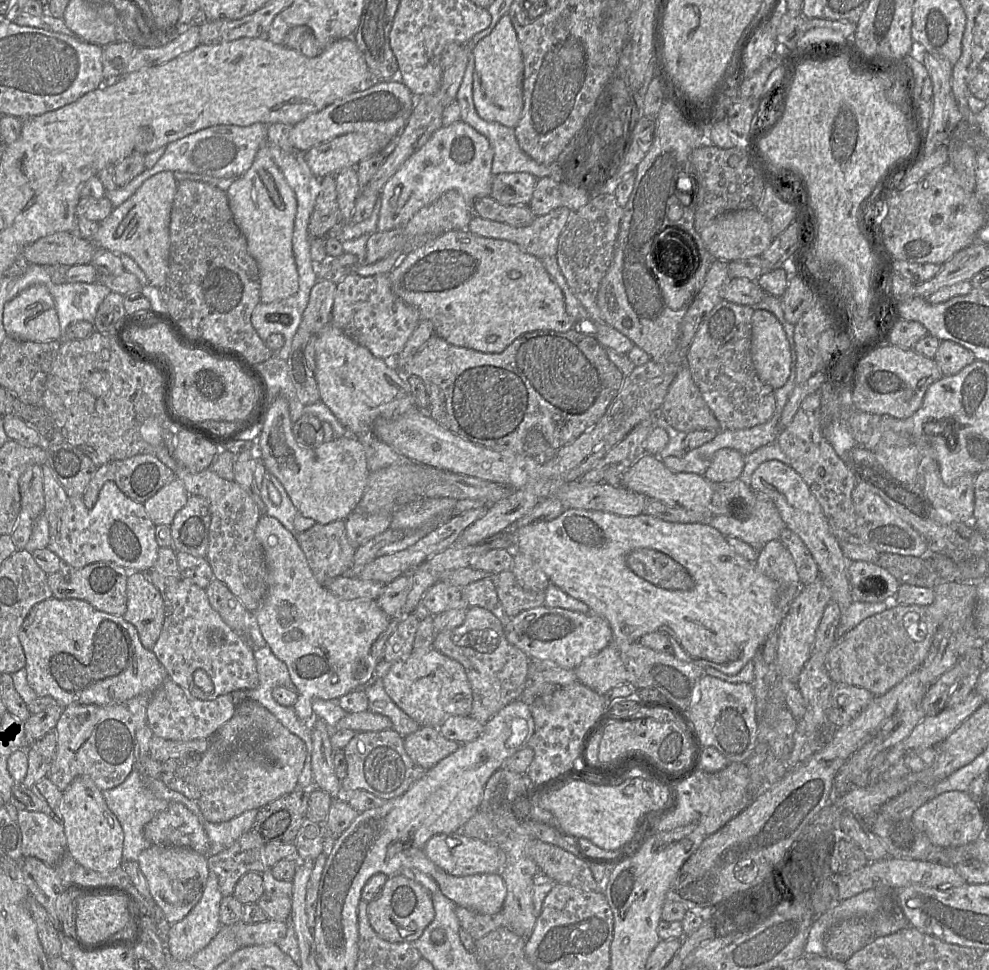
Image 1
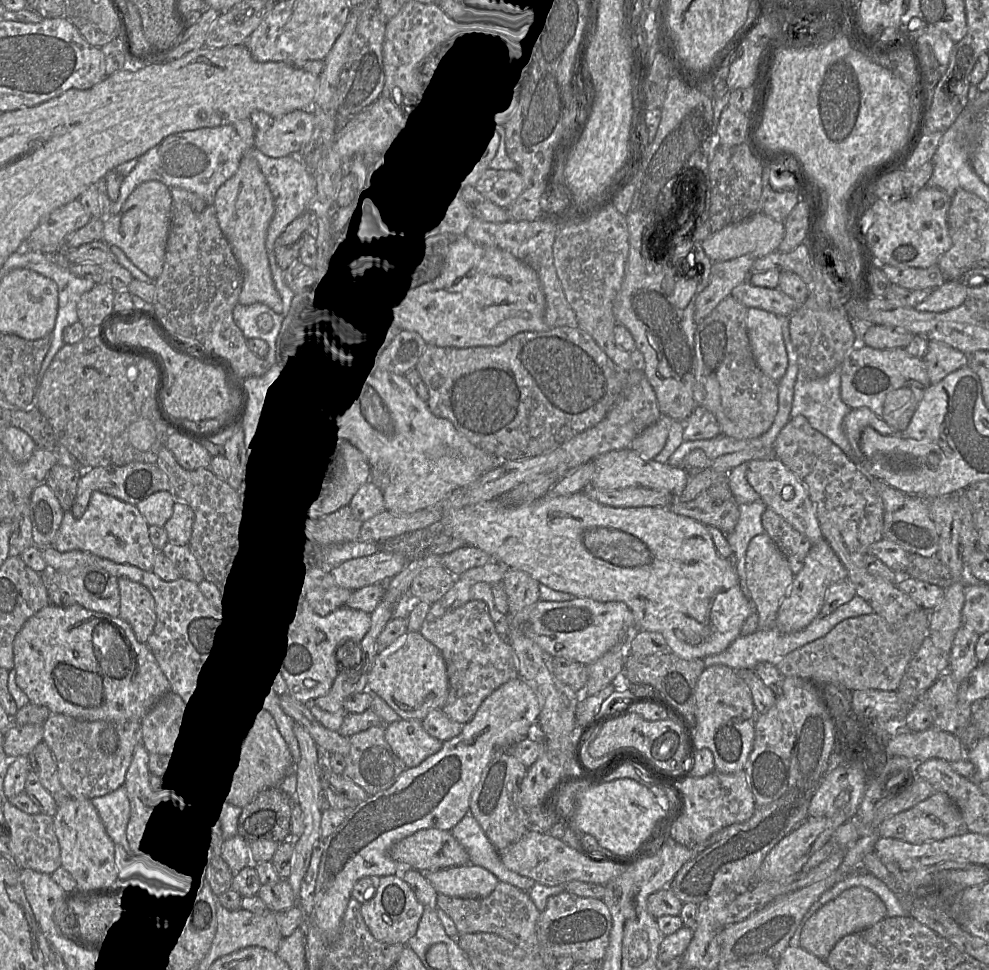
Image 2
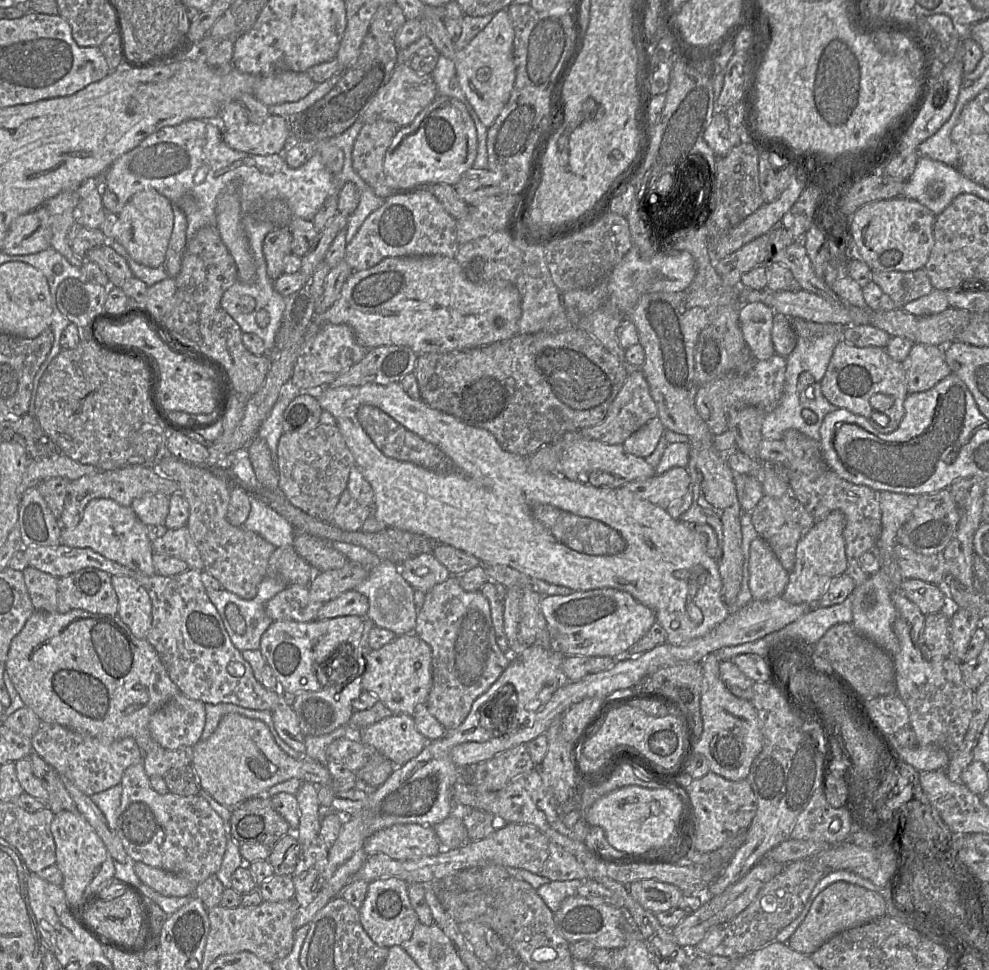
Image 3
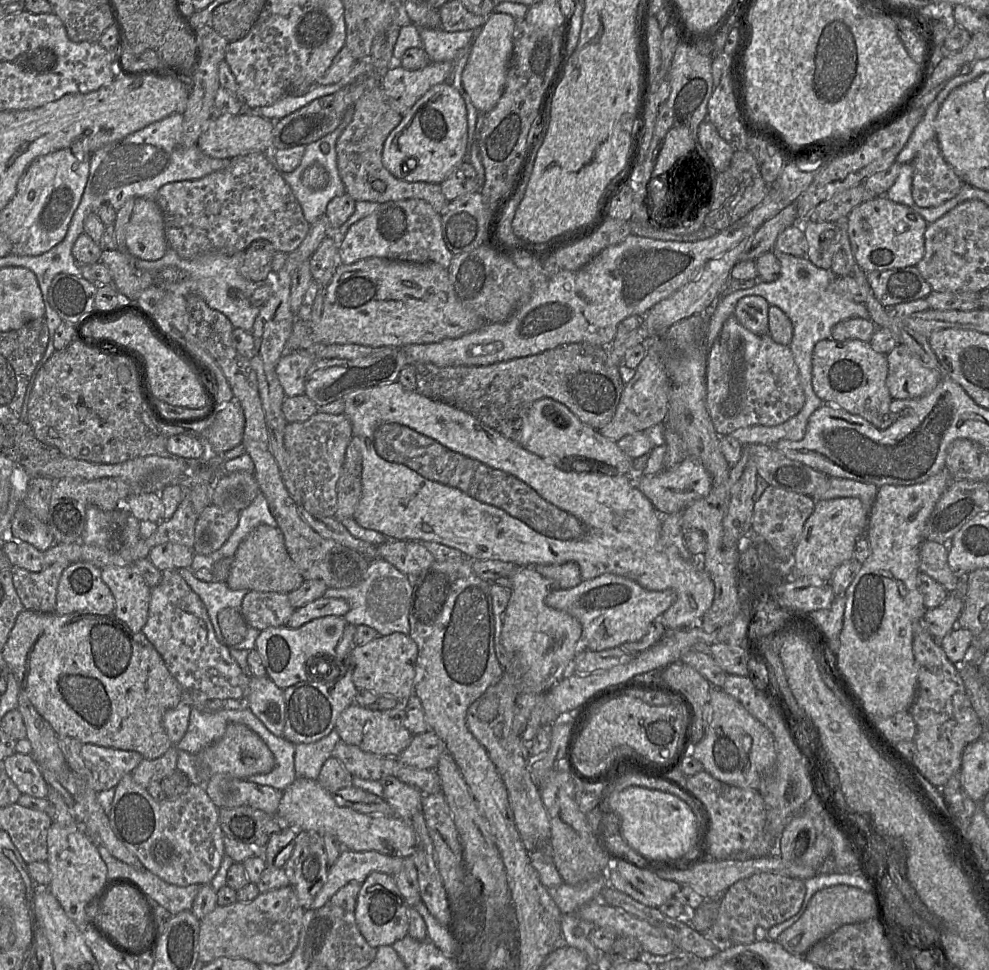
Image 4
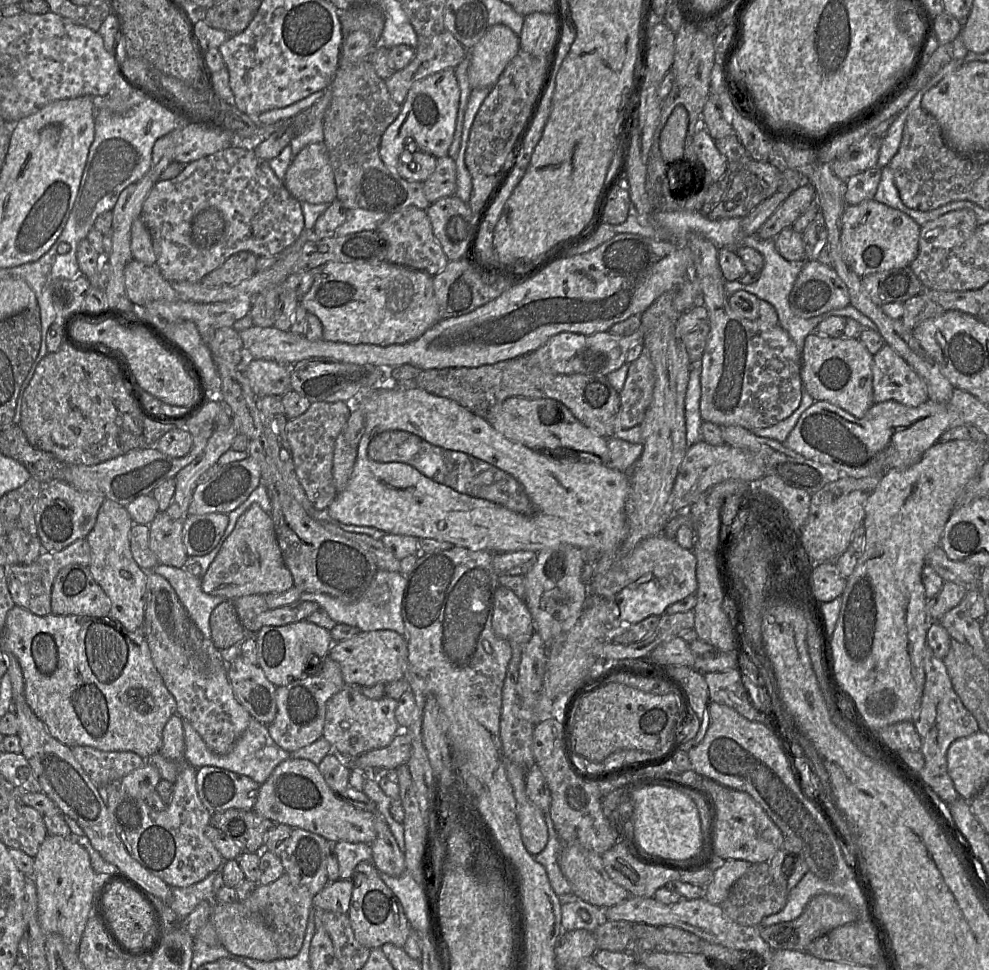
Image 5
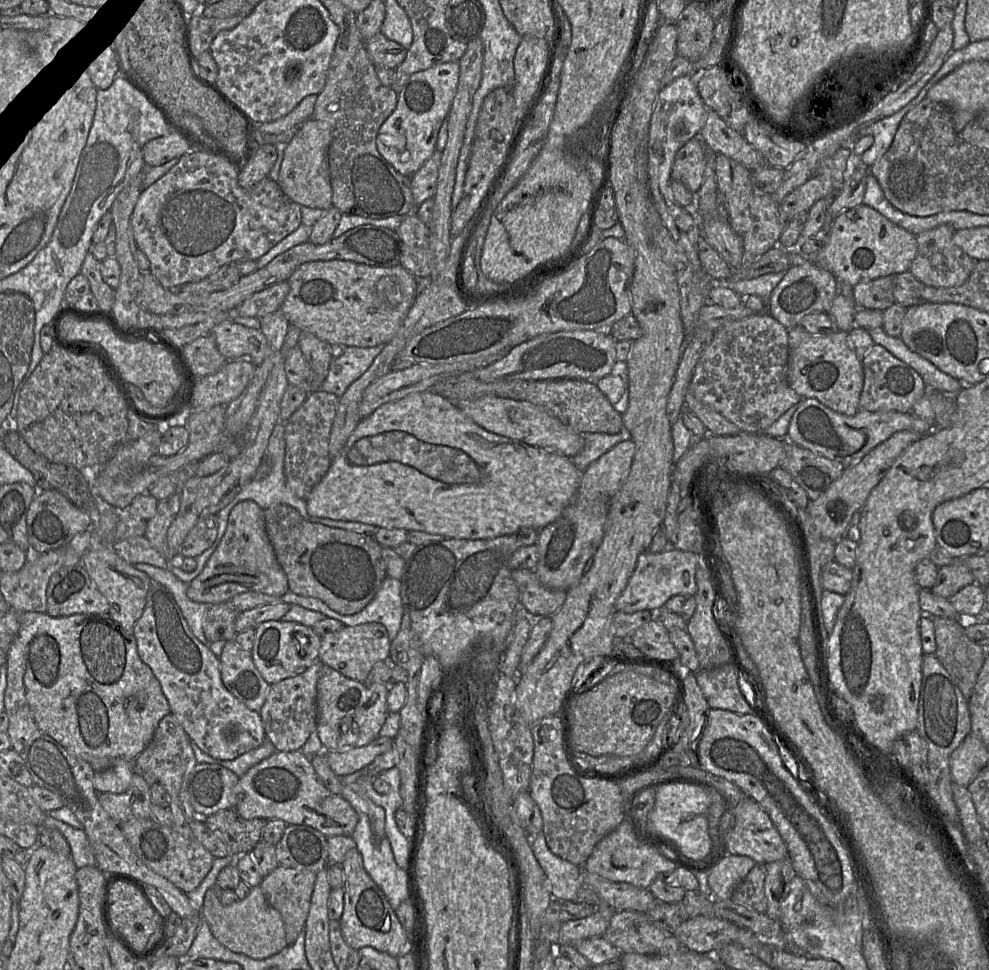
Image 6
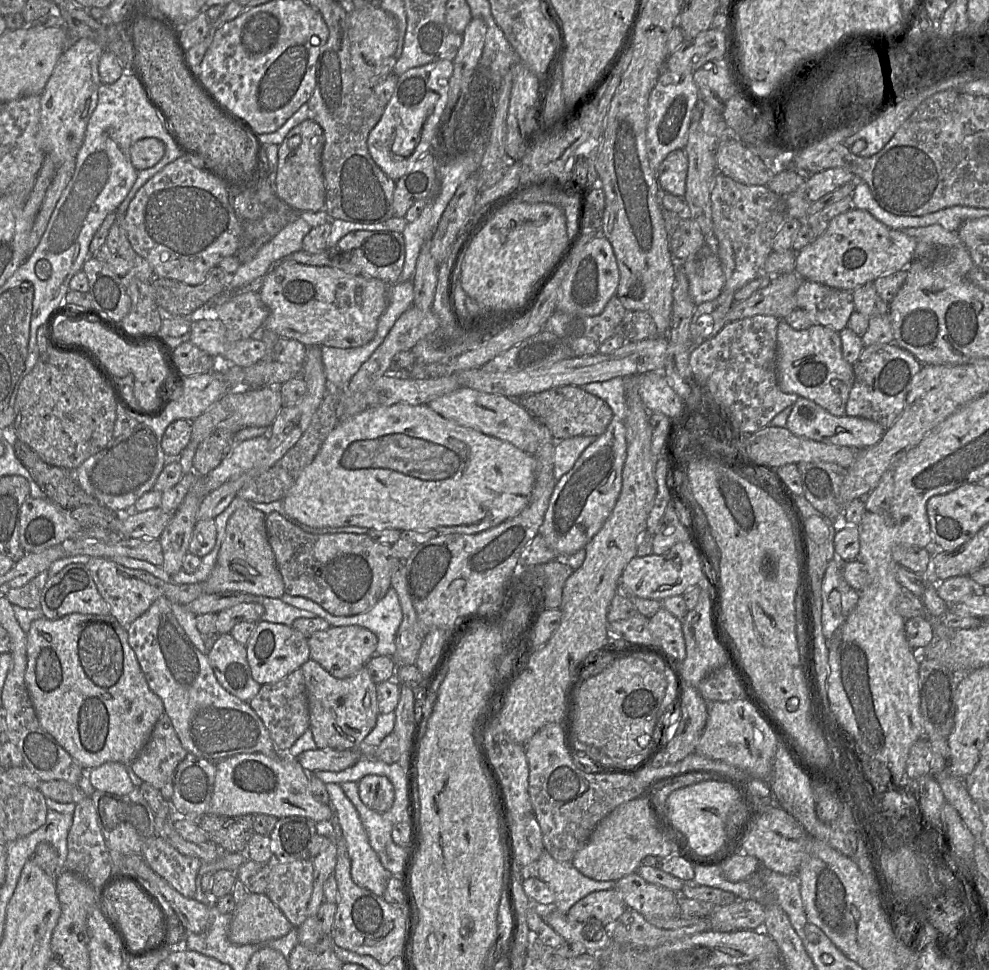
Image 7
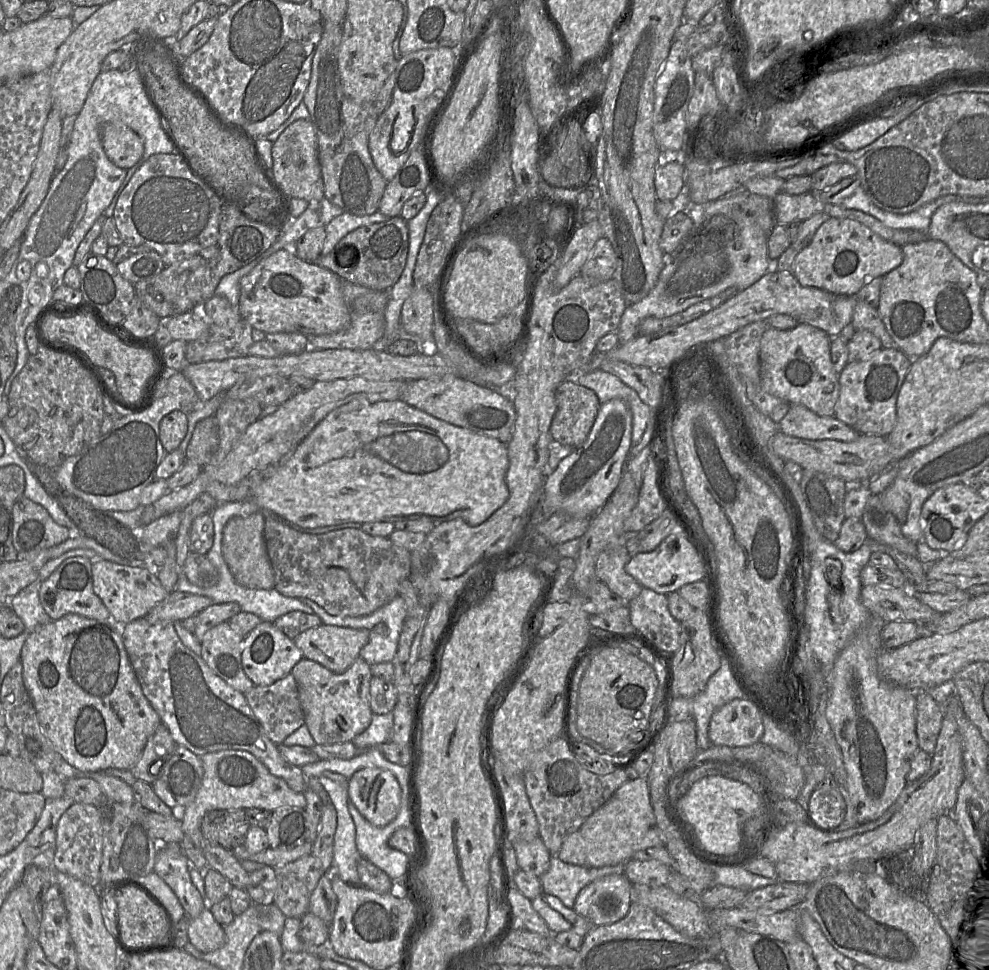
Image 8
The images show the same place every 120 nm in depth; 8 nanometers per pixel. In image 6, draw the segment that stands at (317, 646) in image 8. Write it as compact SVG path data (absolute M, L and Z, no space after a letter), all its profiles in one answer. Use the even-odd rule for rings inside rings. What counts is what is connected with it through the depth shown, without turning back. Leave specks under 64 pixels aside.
M380 623L343 627L321 638L319 661L323 666L328 666L351 680L364 683L377 662L389 660L390 647L387 629Z

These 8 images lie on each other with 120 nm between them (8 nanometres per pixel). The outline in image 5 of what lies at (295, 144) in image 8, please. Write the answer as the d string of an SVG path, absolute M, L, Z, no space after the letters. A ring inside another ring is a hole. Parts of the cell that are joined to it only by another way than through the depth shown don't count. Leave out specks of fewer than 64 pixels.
M325 143L304 147L291 162L283 183L299 202L333 203L337 189Z

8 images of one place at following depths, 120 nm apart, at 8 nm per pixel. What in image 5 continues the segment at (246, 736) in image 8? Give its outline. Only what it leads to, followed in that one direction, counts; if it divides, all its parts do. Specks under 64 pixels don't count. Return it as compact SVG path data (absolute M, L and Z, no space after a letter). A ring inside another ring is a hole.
M147 572L147 604L141 633L147 641L152 661L168 691L176 701L176 715L188 721L201 736L208 748L216 754L229 753L248 727L251 715L236 699L230 684L227 668L216 672L204 672L194 657L188 637L190 619L171 584L162 576Z

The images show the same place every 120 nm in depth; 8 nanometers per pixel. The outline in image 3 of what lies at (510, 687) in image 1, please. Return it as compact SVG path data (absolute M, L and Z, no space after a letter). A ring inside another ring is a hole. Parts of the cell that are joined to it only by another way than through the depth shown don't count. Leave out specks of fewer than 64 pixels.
M451 575L446 581L435 585L425 593L424 604L422 608L417 612L415 634L423 641L425 641L430 646L432 651L433 685L426 700L426 706L429 712L443 725L447 731L455 730L468 716L473 702L491 687L491 685L507 668L510 662L510 653L502 651L496 643L489 602L480 590L471 592L464 590L459 583L459 576Z

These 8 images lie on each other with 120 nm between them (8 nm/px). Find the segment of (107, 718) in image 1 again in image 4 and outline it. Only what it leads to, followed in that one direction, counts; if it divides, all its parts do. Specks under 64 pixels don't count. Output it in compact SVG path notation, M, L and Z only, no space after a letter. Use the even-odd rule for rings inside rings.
M58 738L58 746L68 767L76 772L95 792L114 789L123 776L131 774L144 759L137 751L102 747L83 743L73 738Z

